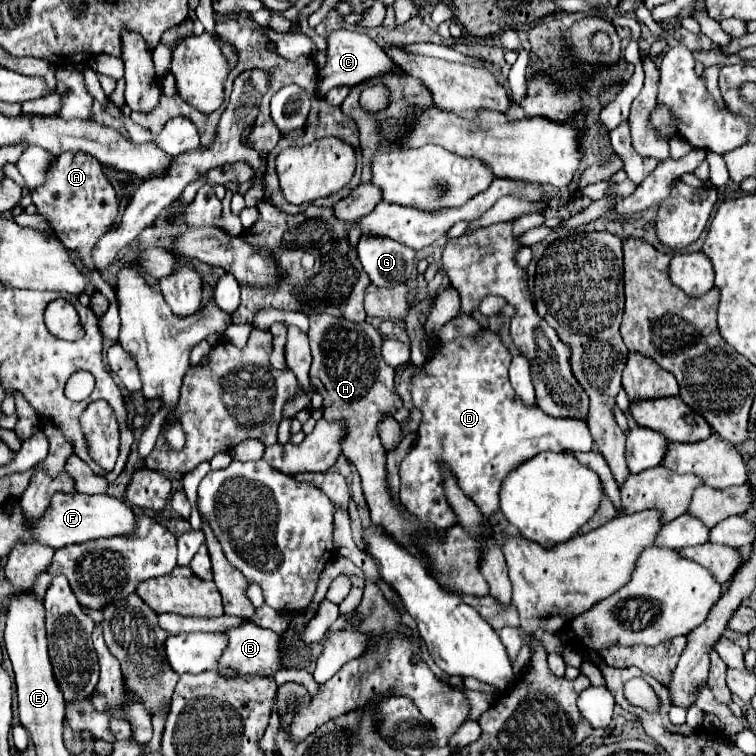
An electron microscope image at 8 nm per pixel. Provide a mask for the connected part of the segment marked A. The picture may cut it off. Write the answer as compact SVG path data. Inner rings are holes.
M64 152L62 156L54 158L46 170L46 182L32 190L32 200L38 208L38 214L50 220L60 242L68 250L82 254L82 260L86 264L92 264L92 246L116 224L120 212L118 194L110 180L102 174L102 164L84 152Z

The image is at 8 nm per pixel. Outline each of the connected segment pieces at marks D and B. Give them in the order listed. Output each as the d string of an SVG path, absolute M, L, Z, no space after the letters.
M480 328L478 334L466 338L454 338L450 342L442 342L440 338L432 340L432 354L426 358L422 366L414 370L410 376L410 394L414 406L422 412L422 422L418 428L418 444L410 450L410 454L400 464L400 502L406 510L420 518L426 528L444 530L456 524L456 516L446 502L442 490L442 476L438 470L438 460L446 462L458 478L458 486L480 506L482 514L488 518L498 510L498 490L510 468L522 464L524 460L536 456L544 450L564 452L564 450L592 450L592 436L588 424L582 420L570 418L552 418L546 416L538 406L526 406L518 400L516 392L508 380L508 366L512 354L504 346L502 338L490 330Z
M242 620L240 626L226 630L228 646L218 658L218 668L228 668L236 676L276 674L280 670L278 634Z

